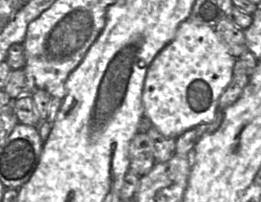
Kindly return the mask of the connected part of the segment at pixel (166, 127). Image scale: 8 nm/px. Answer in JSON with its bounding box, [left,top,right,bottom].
[142,19,235,139]

